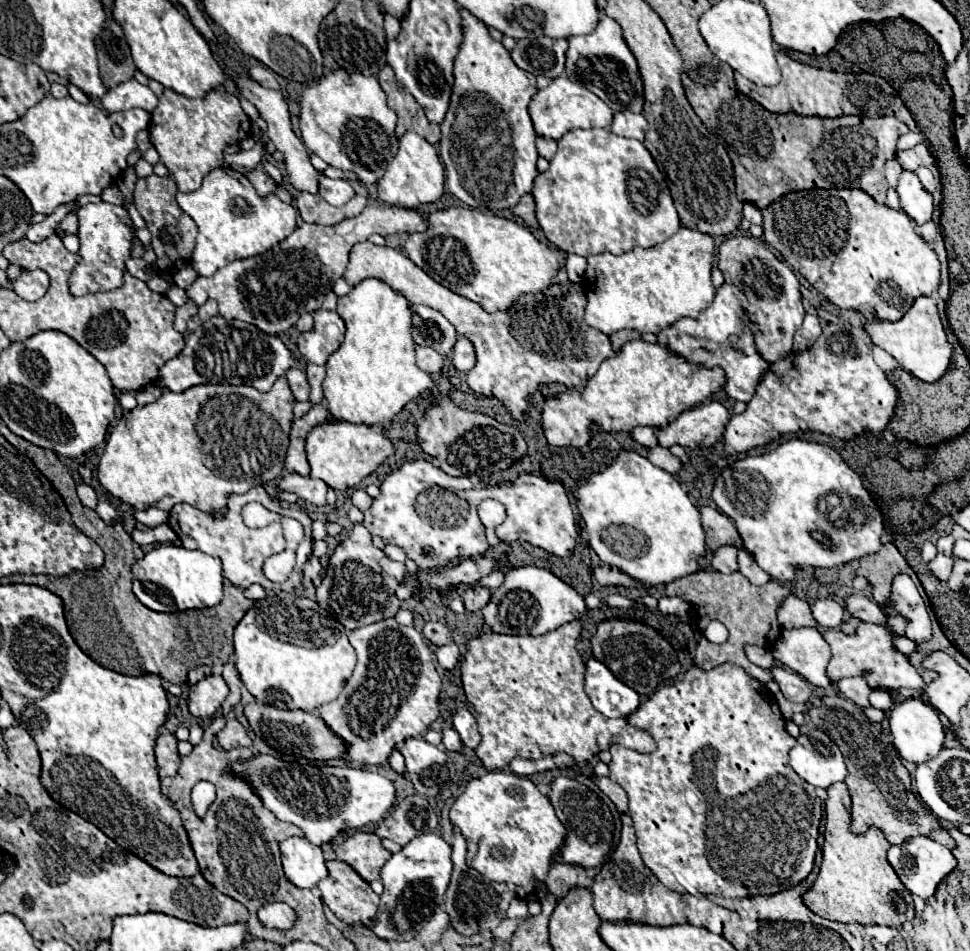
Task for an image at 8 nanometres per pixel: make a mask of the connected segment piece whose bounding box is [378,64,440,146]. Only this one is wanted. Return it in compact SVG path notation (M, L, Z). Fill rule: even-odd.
M384 66L378 72L378 80L380 86L384 88L386 96L388 96L388 106L396 112L398 116L398 124L396 124L396 136L400 138L404 132L412 130L416 134L420 134L422 138L426 138L432 146L438 146L440 142L440 126L430 122L424 114L424 108L414 100L414 96L410 92L406 92L396 76L392 66Z

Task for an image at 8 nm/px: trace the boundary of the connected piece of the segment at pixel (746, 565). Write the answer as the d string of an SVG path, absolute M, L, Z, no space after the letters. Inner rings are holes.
M738 550L738 566L740 572L752 582L752 584L766 584L770 580L770 576L752 560L752 556L746 550Z

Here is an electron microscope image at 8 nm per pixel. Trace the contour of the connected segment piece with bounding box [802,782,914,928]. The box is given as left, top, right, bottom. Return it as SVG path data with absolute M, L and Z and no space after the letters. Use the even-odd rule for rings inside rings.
M844 782L828 788L826 798L826 826L822 864L812 888L802 896L802 902L818 916L836 922L882 924L900 928L914 918L914 904L910 892L900 884L894 868L886 860L890 842L880 828L870 828L866 834L856 836L850 832L850 794Z

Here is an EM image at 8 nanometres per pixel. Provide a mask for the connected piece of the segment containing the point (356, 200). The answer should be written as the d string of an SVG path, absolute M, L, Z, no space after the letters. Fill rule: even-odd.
M300 192L296 198L296 206L300 210L300 216L304 222L318 222L324 226L334 226L346 218L358 216L366 208L366 198L364 196L354 196L350 198L344 206L332 206L324 202L320 196L310 194L310 192Z

